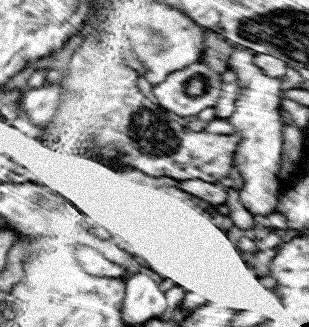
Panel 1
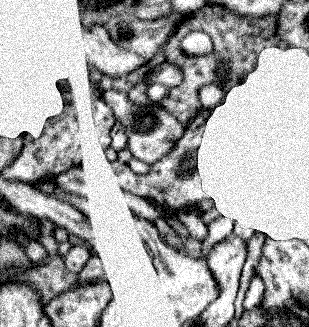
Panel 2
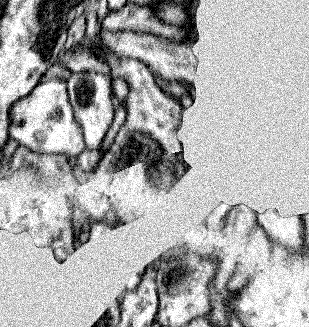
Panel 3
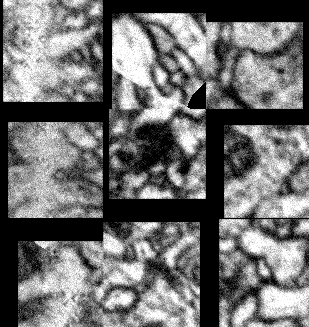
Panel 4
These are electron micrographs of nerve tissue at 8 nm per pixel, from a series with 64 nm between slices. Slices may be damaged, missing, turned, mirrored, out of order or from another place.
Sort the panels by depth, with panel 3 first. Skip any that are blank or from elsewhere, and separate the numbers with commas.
3, 1, 2, 4

